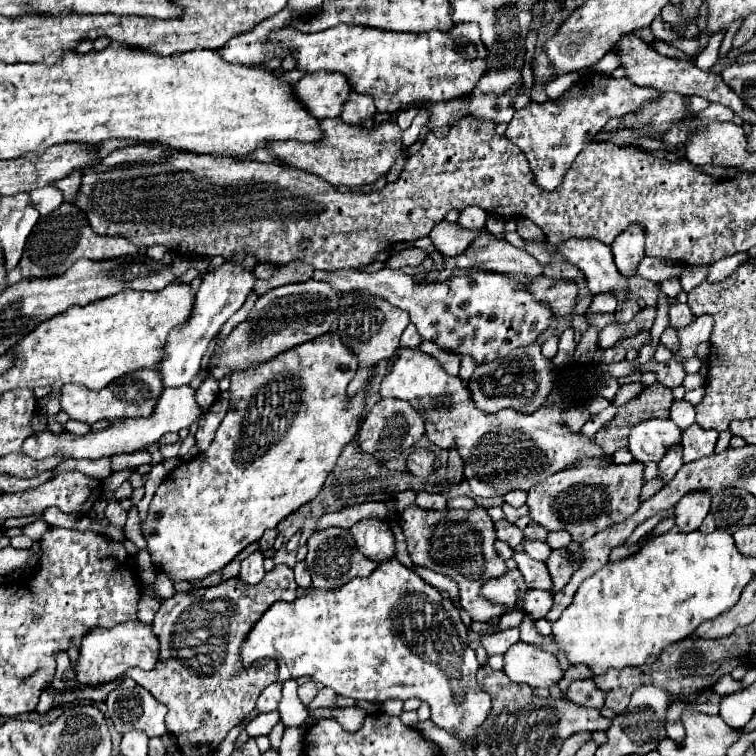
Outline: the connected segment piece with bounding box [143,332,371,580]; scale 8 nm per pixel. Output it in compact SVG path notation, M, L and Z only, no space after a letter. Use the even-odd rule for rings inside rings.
M323 334L311 342L305 342L301 346L295 346L287 352L281 352L279 356L255 366L255 368L249 368L249 370L243 370L243 372L235 372L231 376L231 388L229 388L229 394L231 394L231 408L227 412L227 416L223 418L221 426L217 428L217 434L215 434L215 440L211 442L211 446L197 454L193 460L185 460L181 462L173 472L167 474L167 478L163 480L163 484L157 488L153 500L151 500L151 510L149 510L149 518L143 526L143 536L149 544L149 554L151 554L151 560L155 564L157 570L165 572L171 580L195 580L195 578L205 578L213 572L219 572L223 566L227 566L243 548L247 548L249 544L253 542L259 542L263 532L267 528L277 528L277 524L287 518L291 512L295 512L297 508L301 508L303 504L311 502L323 488L329 472L335 468L335 462L339 458L339 454L343 452L343 448L353 440L353 436L357 434L359 430L359 422L363 420L363 414L365 414L365 396L367 396L367 390L369 390L369 384L371 384L371 378L367 382L367 386L363 390L359 390L359 394L355 394L351 400L347 396L347 384L353 380L355 376L355 370L357 370L357 358L355 354L351 354L351 350L347 350L347 346L341 344L341 338L339 334Z

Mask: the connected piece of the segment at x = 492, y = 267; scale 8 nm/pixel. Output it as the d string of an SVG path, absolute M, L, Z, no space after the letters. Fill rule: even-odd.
M481 236L469 252L457 256L455 268L479 268L487 272L527 276L529 280L543 274L543 266L527 252L511 246L507 240Z

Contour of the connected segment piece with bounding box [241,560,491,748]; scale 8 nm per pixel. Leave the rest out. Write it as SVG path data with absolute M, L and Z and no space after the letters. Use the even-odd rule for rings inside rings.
M389 560L379 564L371 576L367 578L357 578L347 582L345 586L337 588L337 590L317 590L317 588L309 588L305 596L299 596L295 602L275 602L263 616L261 620L255 624L255 628L249 632L247 640L241 646L241 660L245 666L251 666L253 660L259 660L261 656L271 656L277 660L279 664L279 678L277 682L283 684L289 678L301 678L301 676L311 676L315 682L321 682L323 686L331 686L339 696L349 696L355 700L369 700L369 702L385 702L389 698L401 698L401 700L409 700L409 698L421 698L423 702L427 702L431 706L431 720L447 730L449 734L453 734L457 740L461 740L463 744L475 748L477 744L477 728L485 722L485 718L491 712L491 698L487 692L483 692L477 682L475 682L475 674L479 668L479 662L475 658L475 652L469 648L467 644L467 626L461 622L459 618L459 610L451 604L451 600L445 600L437 588L433 588L431 584L423 582L413 570L409 570L407 566L403 566L399 560Z

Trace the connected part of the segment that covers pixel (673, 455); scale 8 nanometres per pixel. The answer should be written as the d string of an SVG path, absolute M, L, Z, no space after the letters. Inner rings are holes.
M673 446L665 456L663 460L657 464L659 468L659 478L667 484L673 480L673 476L677 474L677 470L683 466L683 460L681 460L681 446Z

